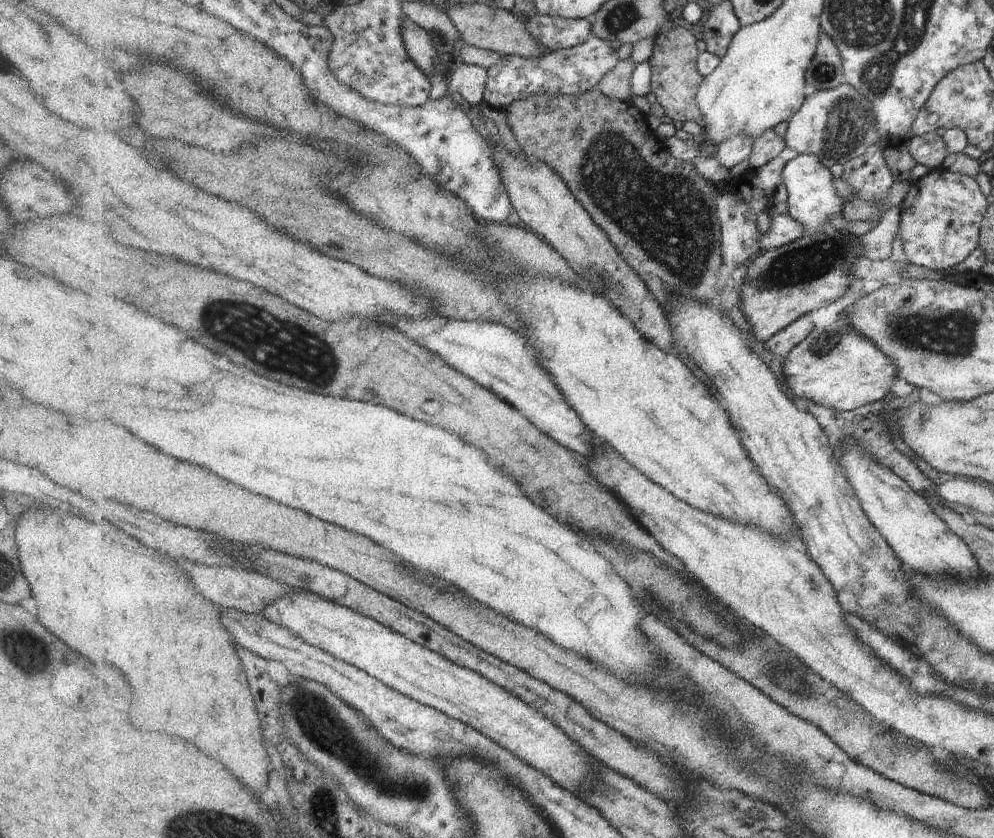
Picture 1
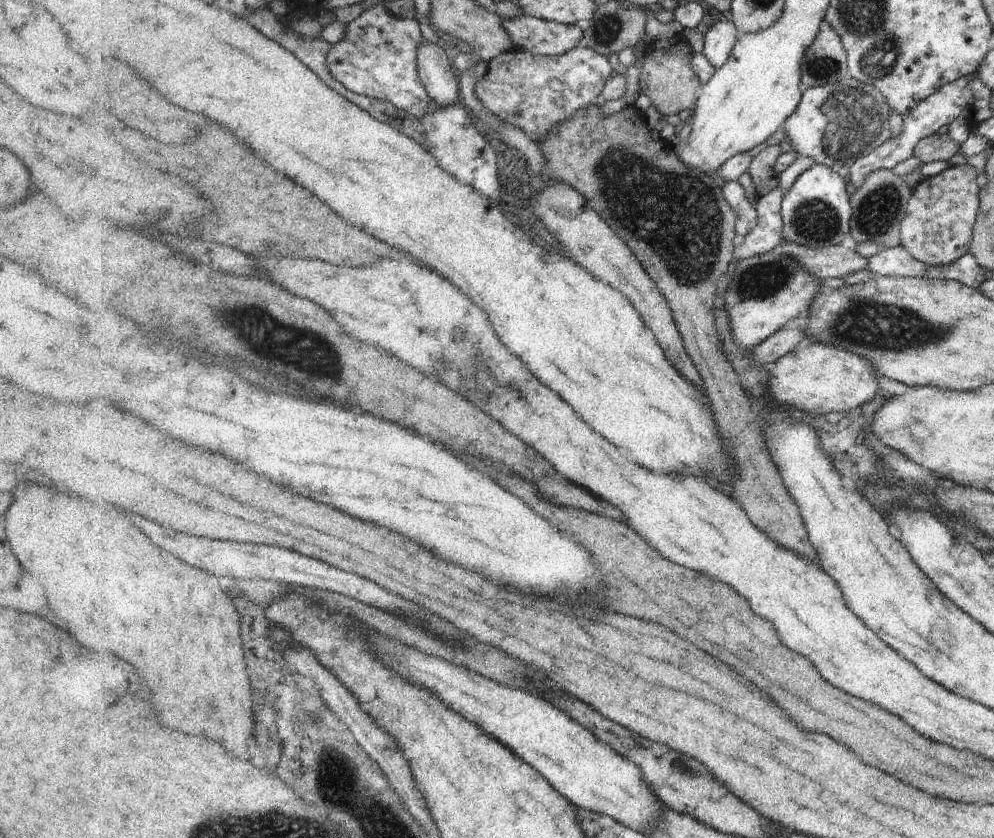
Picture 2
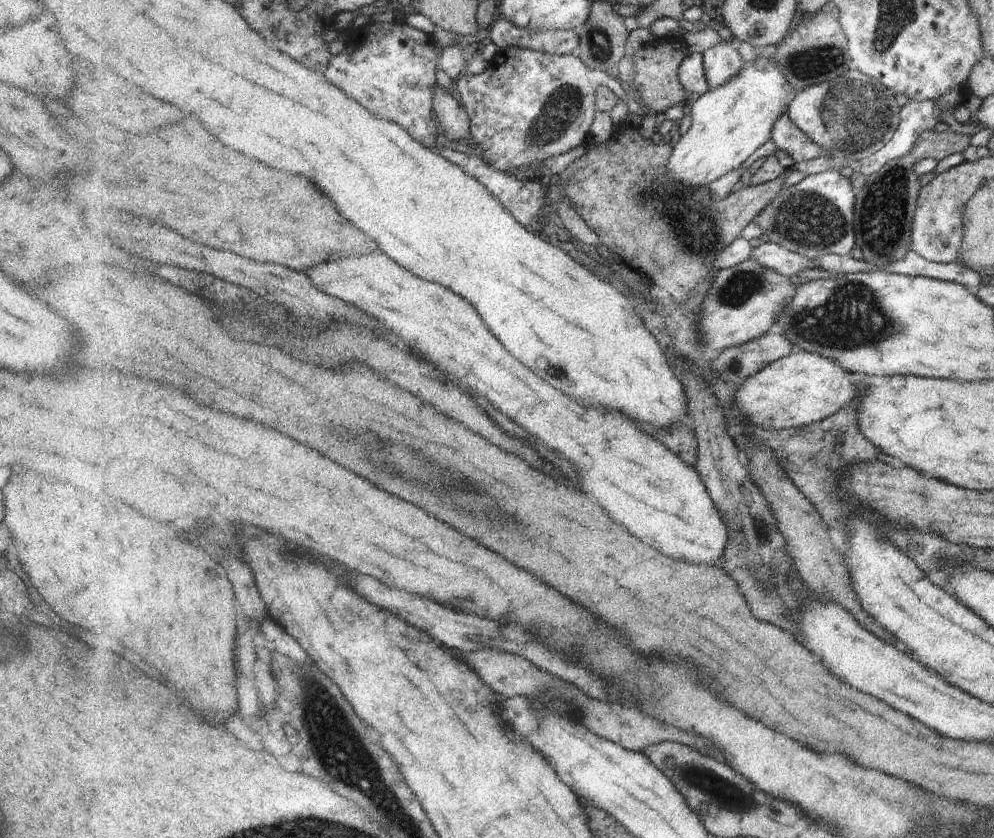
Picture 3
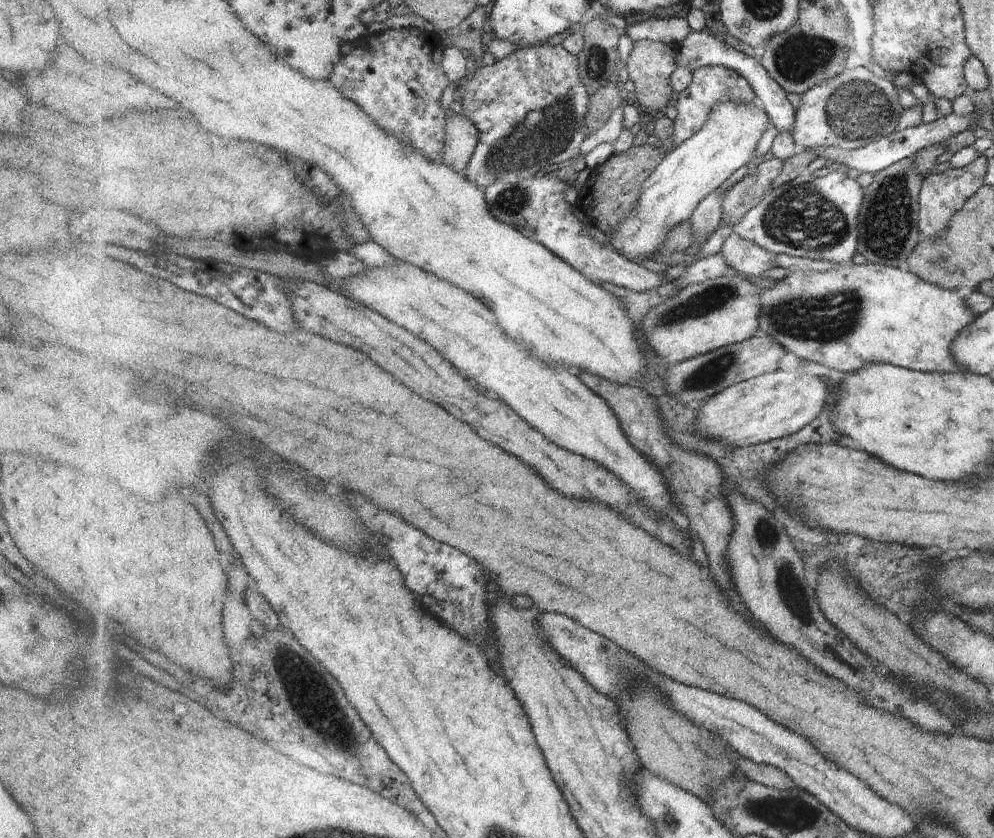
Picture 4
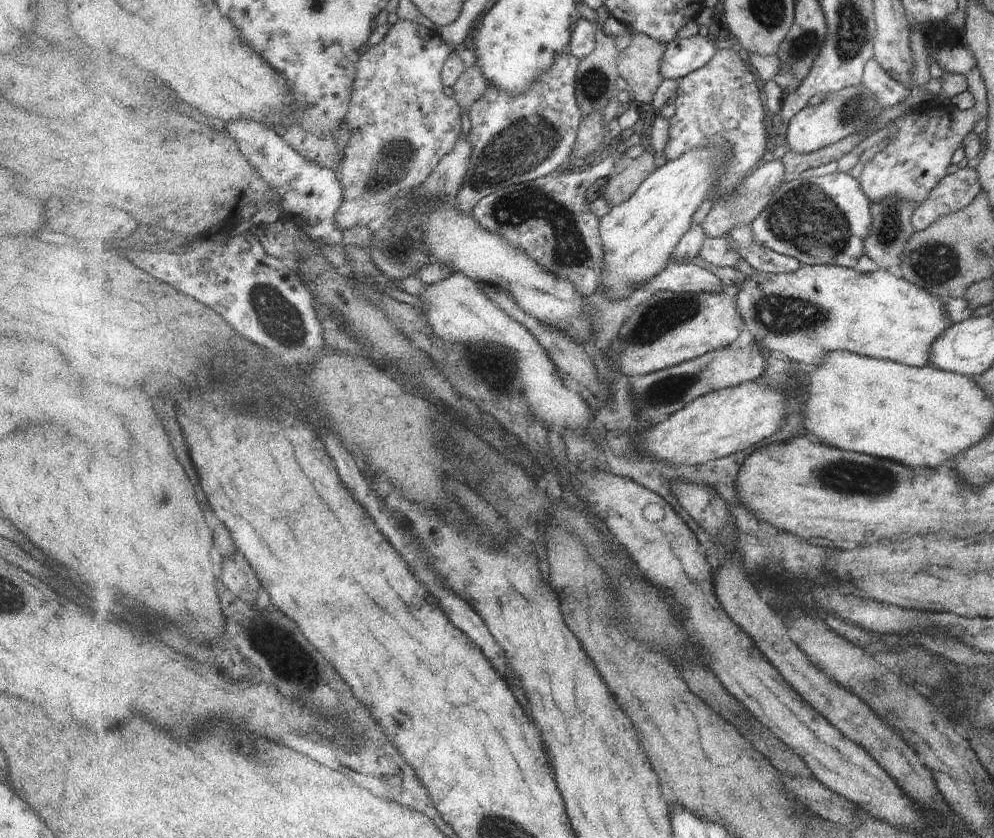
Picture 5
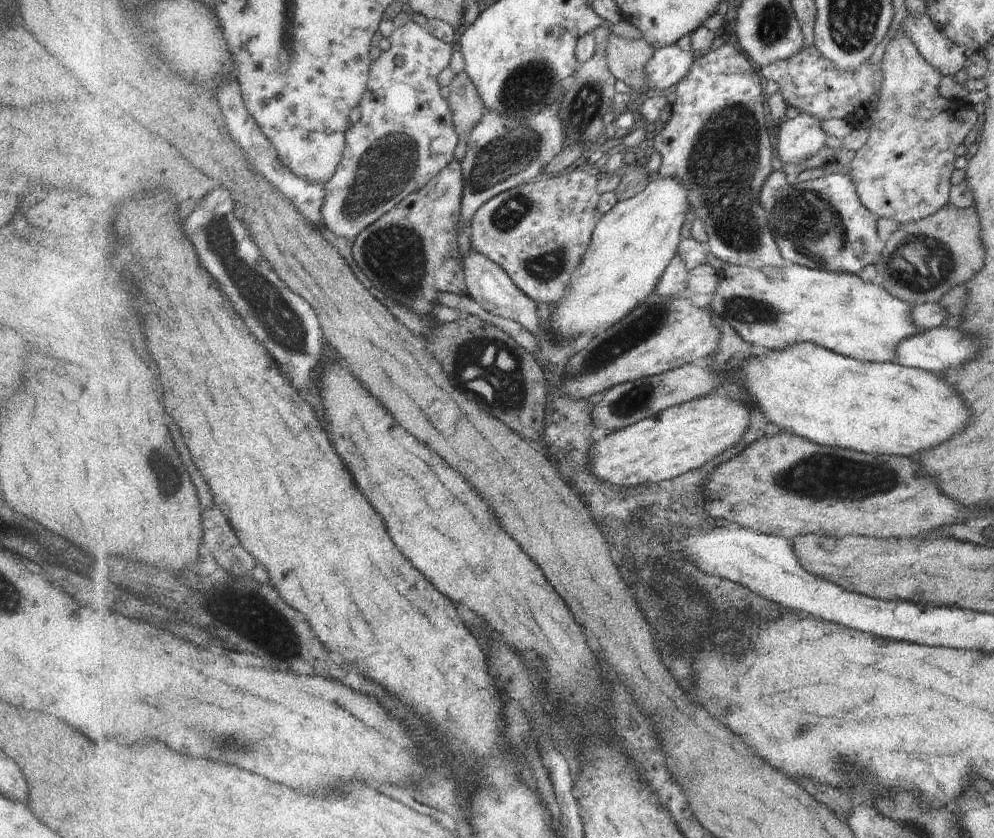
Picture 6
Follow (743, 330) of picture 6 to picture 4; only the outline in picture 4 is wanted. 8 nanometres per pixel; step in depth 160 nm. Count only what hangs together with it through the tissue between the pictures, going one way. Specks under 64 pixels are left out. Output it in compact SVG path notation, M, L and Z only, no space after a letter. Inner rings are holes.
M868 262L861 266L856 266L851 263L836 266L832 270L829 270L829 272L797 271L777 281L771 288L765 289L762 294L762 300L763 310L758 322L762 334L773 336L788 352L795 354L805 361L808 360L813 361L813 363L826 365L828 368L846 374L861 370L865 366L873 366L873 364L887 364L927 373L957 373L967 371L967 368L961 368L957 362L953 362L953 358L951 358L951 342L953 342L953 338L965 326L969 326L975 320L976 315L967 308L964 302L964 294L954 289L942 288L939 284L924 282L915 274L903 272L894 267Z

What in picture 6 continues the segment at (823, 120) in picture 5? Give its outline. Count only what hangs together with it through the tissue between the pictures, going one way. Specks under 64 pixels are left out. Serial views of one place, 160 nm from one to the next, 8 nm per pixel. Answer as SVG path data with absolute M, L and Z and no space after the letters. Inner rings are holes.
M800 114L776 128L776 150L780 166L805 162L825 146L829 136L821 129L820 122L815 116Z

